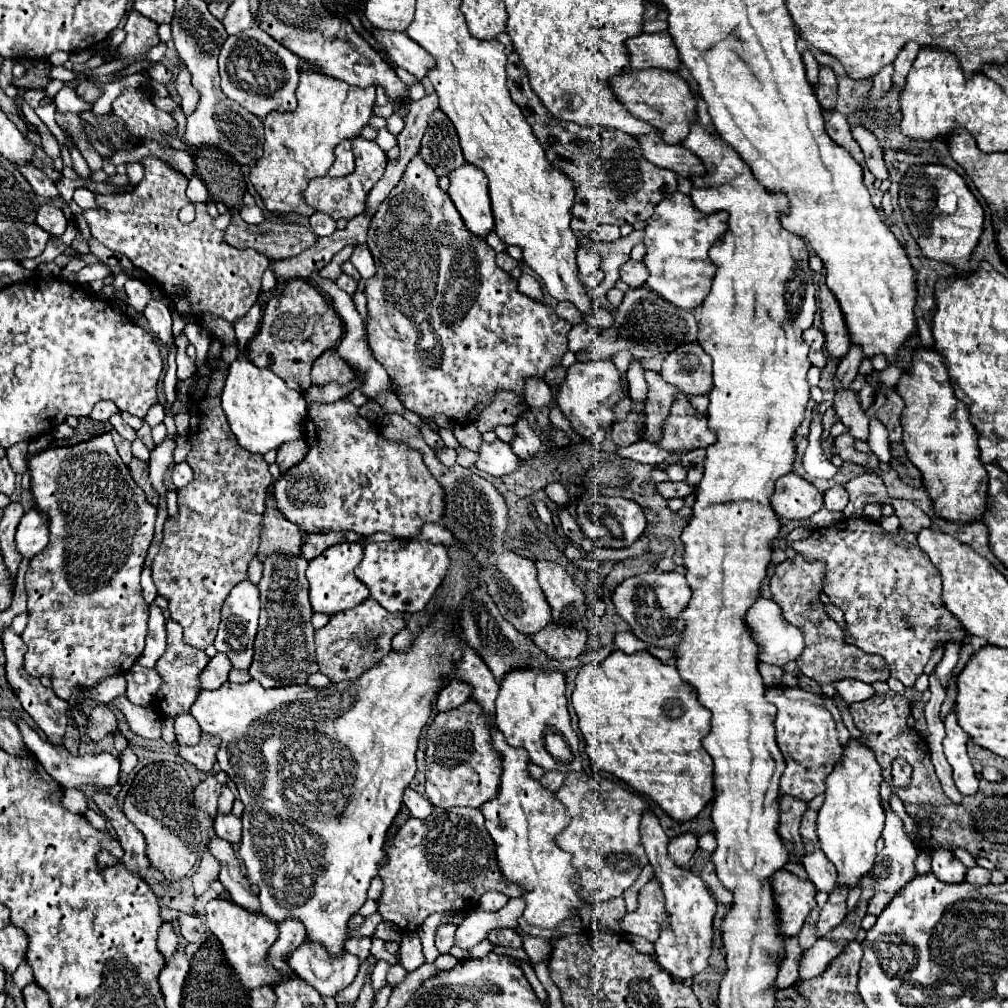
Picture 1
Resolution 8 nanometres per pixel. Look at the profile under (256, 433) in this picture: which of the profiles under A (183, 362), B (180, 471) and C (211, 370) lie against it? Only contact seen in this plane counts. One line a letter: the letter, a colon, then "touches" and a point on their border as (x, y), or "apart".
A: apart
B: apart
C: touches (228, 420)

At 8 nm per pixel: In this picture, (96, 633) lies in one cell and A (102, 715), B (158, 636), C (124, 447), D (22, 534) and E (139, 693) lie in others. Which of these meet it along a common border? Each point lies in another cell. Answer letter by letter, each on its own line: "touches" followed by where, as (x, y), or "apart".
A: apart
B: touches (147, 632)
C: touches (116, 449)
D: touches (49, 539)
E: touches (130, 668)

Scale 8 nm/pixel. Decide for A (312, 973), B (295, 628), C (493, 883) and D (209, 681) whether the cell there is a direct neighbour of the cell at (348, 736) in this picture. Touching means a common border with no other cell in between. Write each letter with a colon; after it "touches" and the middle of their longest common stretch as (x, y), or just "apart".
A: touches (325, 949)
B: touches (276, 686)
C: touches (383, 861)
D: touches (216, 688)

